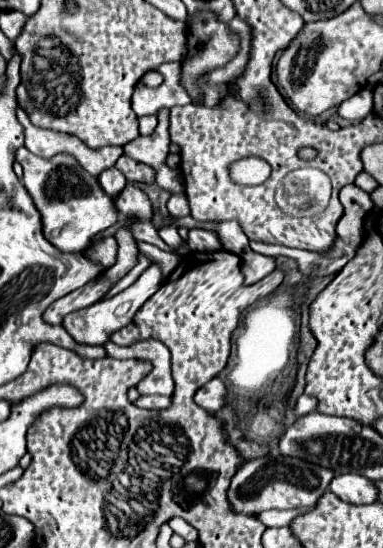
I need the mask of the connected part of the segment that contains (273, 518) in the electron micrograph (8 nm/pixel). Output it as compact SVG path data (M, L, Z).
M303 508L303 510L269 510L269 512L263 512L261 516L257 516L265 526L289 526L289 522L295 518L295 516L299 516L299 514L303 514L303 512L307 512L307 510L311 510L311 508Z

